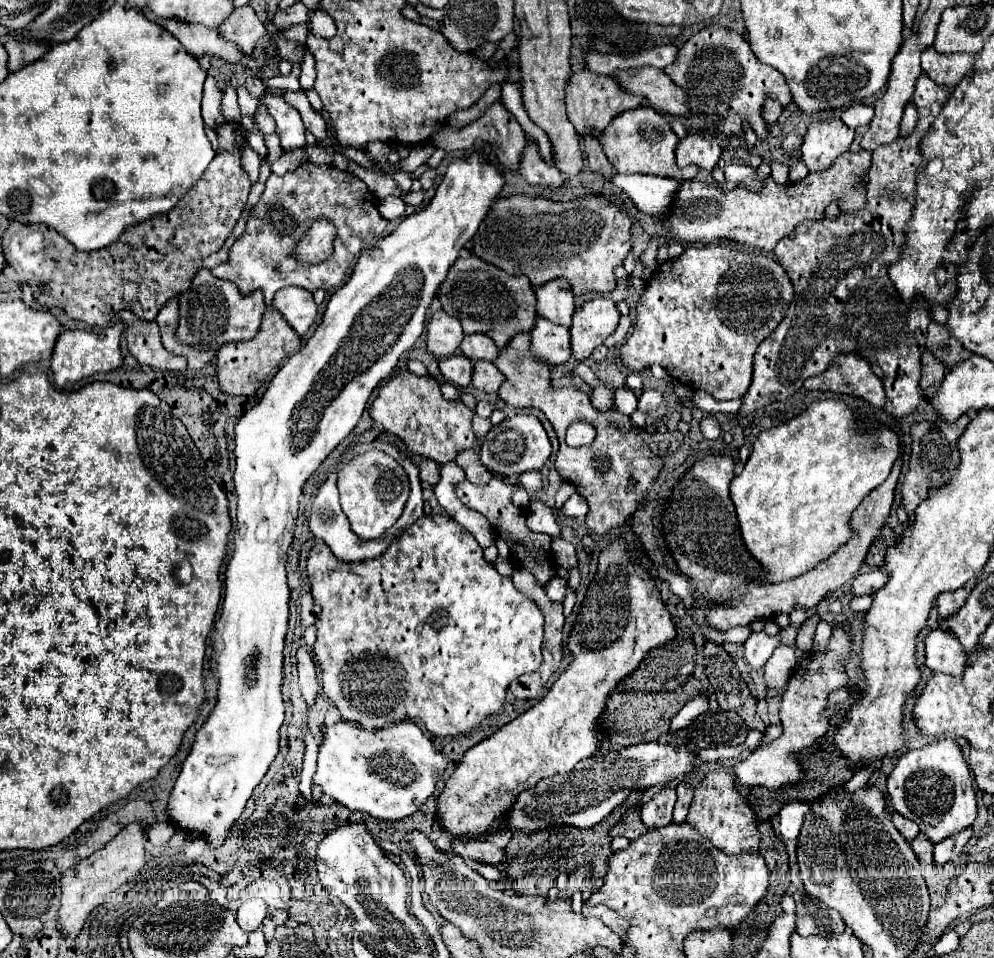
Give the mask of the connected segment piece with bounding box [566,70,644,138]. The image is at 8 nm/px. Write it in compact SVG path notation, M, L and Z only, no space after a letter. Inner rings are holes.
M582 70L582 72L576 72L572 78L570 78L570 84L566 88L566 106L568 106L568 118L570 122L574 124L576 132L580 138L584 136L594 136L598 138L606 126L612 122L614 116L618 116L620 112L624 110L630 110L630 108L636 108L644 102L642 96L638 94L632 94L628 90L622 90L620 84L612 78L612 76L600 76L596 72L590 72L590 70ZM618 94L618 110L616 108L610 108L608 100L614 98Z

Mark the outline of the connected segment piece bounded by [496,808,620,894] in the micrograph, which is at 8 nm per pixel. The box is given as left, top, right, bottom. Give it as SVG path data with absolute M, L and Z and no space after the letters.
M616 808L600 824L582 830L574 826L548 826L540 832L516 832L506 848L508 862L496 866L502 874L514 878L514 892L518 894L548 894L554 880L562 872L572 872L582 864L590 864L596 878L604 878L608 872L608 858L612 856L610 848L610 828L620 820L620 810Z

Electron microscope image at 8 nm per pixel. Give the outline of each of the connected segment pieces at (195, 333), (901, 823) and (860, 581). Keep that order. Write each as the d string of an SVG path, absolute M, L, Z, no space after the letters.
M200 270L190 288L180 296L180 324L176 336L198 350L218 350L220 346L236 340L252 340L260 328L266 304L262 290L248 296L240 294L236 284L216 280L210 270Z
M898 812L892 814L892 822L894 822L894 826L898 828L898 832L900 832L908 842L920 834L920 830L916 828L916 824L912 824L910 820L904 820L904 816L900 816Z
M884 572L884 576L858 576L852 584L852 592L856 596L862 596L862 594L872 594L876 590L880 590L888 580L888 574Z

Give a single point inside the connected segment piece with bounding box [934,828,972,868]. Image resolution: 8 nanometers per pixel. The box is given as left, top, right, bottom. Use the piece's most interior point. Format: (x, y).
(951, 849)

